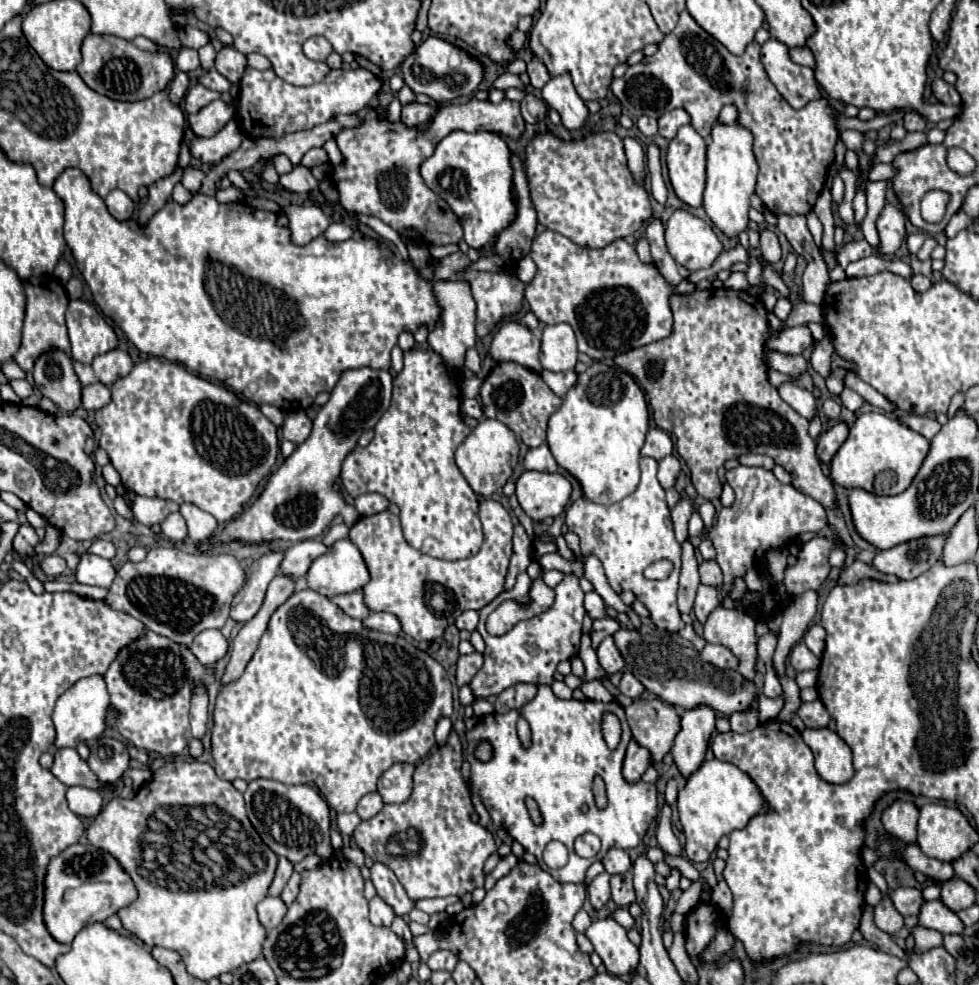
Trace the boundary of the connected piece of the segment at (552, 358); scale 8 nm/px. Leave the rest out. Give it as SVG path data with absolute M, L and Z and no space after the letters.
M568 324L546 326L542 332L542 352L540 352L540 362L544 370L550 372L572 370L576 366L576 358L578 348L572 326Z

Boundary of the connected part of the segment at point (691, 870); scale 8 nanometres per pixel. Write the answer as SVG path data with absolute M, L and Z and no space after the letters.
M666 856L664 860L666 860L670 866L676 866L676 868L678 868L688 880L692 880L692 882L698 882L698 880L702 878L700 872L698 872L690 862L686 862L686 860L680 860L680 858L674 858L674 860L672 860L672 856Z

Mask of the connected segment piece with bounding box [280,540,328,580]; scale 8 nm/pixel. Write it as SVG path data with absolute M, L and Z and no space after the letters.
M304 540L304 542L298 542L294 544L290 550L286 550L284 554L284 560L280 564L280 574L282 576L288 576L292 580L296 578L302 578L306 576L310 564L322 556L328 548L322 544L322 542L316 542L316 540Z

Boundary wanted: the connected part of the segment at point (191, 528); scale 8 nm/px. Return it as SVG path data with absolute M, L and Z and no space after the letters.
M182 504L180 512L182 512L182 516L186 518L186 524L188 524L188 536L196 544L210 538L214 534L214 530L218 528L216 518L212 514L208 514L208 512L200 510L194 504Z

